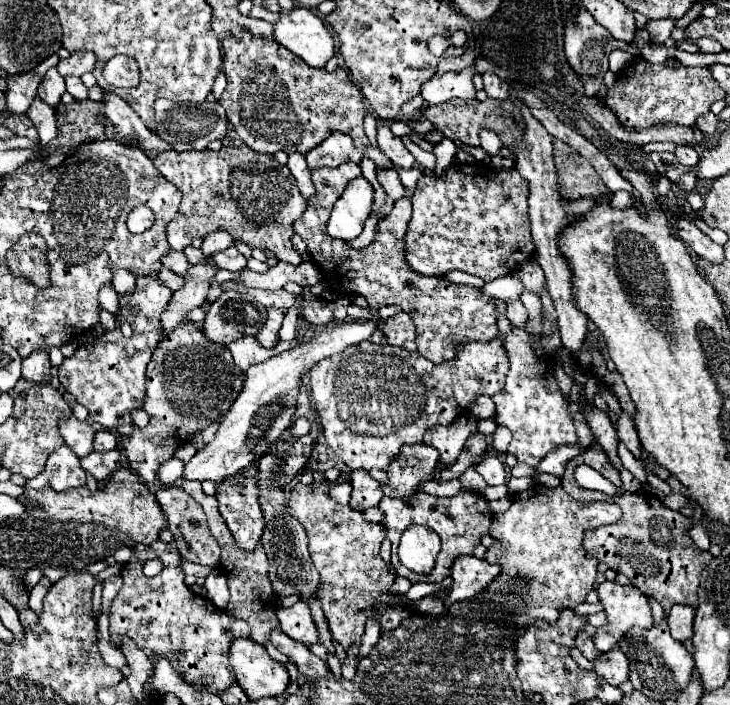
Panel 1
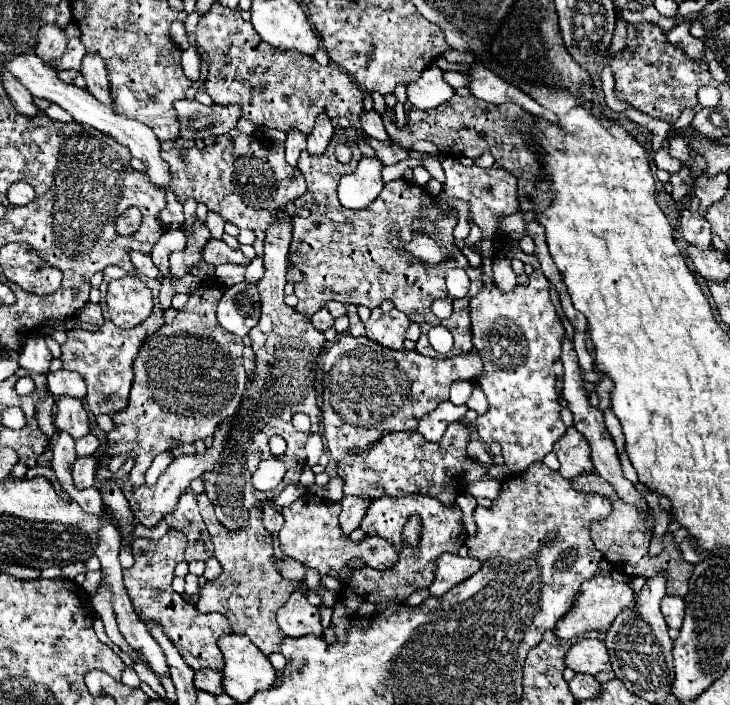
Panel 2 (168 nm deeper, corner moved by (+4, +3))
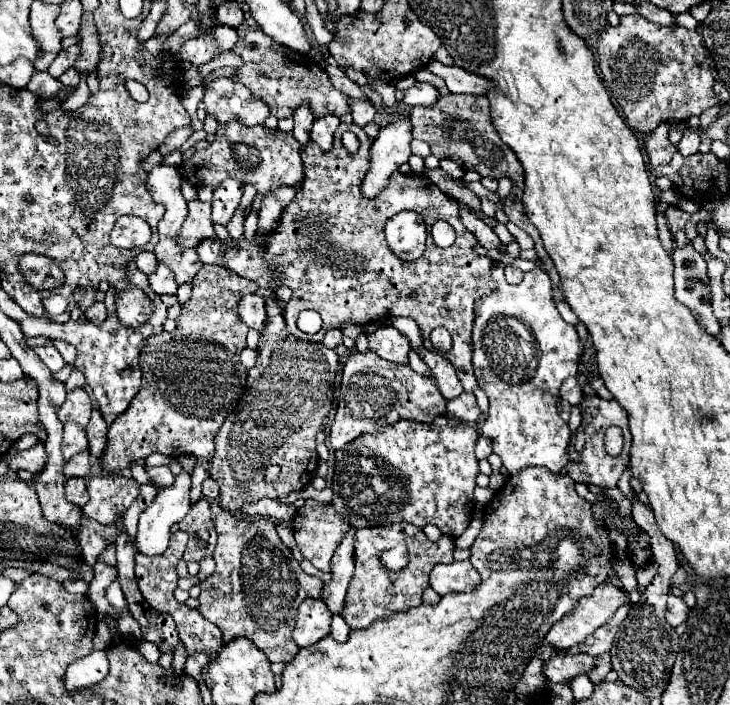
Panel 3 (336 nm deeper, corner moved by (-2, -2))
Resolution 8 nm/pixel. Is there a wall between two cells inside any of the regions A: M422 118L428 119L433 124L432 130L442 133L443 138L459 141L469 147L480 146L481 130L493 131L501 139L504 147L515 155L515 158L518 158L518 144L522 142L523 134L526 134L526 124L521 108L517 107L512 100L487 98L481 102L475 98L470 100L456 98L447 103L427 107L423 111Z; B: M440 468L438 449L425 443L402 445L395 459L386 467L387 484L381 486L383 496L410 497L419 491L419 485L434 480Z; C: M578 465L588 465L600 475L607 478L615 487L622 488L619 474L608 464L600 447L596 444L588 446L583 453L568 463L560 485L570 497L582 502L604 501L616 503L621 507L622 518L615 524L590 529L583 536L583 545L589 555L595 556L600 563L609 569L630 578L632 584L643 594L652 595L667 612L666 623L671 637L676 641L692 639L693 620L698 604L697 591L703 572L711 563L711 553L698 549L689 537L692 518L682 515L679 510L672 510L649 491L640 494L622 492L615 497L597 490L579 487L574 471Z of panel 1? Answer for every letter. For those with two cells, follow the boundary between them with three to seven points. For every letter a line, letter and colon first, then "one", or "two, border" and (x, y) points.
A: one
B: one
C: two, border (693, 608), (689, 604), (678, 603), (668, 612)

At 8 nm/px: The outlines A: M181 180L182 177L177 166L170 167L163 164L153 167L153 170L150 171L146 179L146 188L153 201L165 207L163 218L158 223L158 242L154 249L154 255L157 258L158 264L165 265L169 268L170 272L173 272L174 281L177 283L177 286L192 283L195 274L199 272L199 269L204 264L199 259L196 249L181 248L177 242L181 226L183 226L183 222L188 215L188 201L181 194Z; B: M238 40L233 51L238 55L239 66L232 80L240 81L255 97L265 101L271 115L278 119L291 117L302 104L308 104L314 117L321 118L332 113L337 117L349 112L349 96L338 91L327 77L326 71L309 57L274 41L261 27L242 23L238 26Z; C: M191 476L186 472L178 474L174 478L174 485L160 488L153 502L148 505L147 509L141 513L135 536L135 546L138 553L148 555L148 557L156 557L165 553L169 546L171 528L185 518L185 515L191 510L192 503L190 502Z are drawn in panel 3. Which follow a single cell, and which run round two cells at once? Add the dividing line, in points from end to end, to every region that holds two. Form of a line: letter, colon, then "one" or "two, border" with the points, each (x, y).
A: one
B: one
C: one

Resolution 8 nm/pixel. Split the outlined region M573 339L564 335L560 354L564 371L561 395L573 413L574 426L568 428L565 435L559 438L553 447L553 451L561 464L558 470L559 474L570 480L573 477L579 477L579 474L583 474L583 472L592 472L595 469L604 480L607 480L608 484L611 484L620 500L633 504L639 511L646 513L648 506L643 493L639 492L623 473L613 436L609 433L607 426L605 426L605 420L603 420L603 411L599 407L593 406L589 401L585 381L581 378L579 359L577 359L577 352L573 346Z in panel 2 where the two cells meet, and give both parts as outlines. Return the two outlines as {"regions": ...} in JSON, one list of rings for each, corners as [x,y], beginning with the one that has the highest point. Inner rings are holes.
{"regions":[[[[564,335],[560,354],[564,371],[562,377],[563,390],[561,395],[566,400],[571,413],[573,413],[573,427],[575,427],[589,443],[594,469],[604,480],[607,480],[608,484],[611,484],[616,492],[616,496],[619,496],[620,500],[628,502],[628,504],[635,505],[642,513],[646,513],[648,512],[648,506],[646,499],[643,497],[643,493],[639,492],[623,473],[613,436],[609,433],[607,426],[605,426],[605,420],[603,420],[603,411],[599,409],[599,407],[593,406],[589,401],[589,396],[587,396],[587,390],[585,389],[585,381],[581,378],[579,359],[577,359],[577,352],[575,352],[575,346],[573,346],[573,339],[574,338],[568,338]]],[[[575,427],[565,431],[565,435],[555,442],[553,451],[561,464],[559,474],[567,480],[594,469],[589,443]]]]}

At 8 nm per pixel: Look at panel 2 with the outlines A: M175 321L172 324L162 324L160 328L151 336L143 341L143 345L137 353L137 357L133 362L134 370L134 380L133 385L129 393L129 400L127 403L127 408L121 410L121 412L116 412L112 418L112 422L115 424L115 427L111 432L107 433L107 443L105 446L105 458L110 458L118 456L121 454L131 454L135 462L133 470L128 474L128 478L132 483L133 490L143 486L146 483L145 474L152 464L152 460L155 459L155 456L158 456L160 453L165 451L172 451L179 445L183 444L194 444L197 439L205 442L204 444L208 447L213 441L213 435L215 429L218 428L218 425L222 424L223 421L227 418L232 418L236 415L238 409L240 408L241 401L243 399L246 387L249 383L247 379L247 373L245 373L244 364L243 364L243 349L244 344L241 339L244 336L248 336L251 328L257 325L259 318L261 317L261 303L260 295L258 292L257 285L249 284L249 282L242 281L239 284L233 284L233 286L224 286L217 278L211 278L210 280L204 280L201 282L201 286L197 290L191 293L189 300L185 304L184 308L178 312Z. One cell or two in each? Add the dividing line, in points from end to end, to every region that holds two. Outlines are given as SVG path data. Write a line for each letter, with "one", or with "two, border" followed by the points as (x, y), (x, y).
A: two, border (226, 287), (216, 304), (215, 317), (225, 329), (241, 337)

